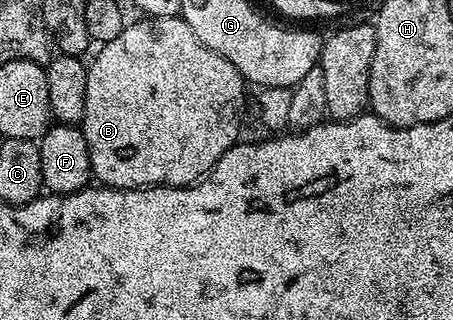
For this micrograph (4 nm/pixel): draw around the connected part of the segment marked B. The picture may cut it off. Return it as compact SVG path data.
M144 16L141 22L129 21L114 40L103 43L96 55L91 55L92 62L87 63L88 75L86 76L86 112L82 129L86 136L86 148L90 148L90 164L92 165L92 176L97 183L112 187L113 190L142 190L145 186L191 186L200 181L205 174L209 174L218 164L218 160L235 146L240 134L240 113L244 110L244 89L246 83L244 78L218 52L206 48L198 36L194 36L194 28L186 24L183 16L174 18L154 18Z

